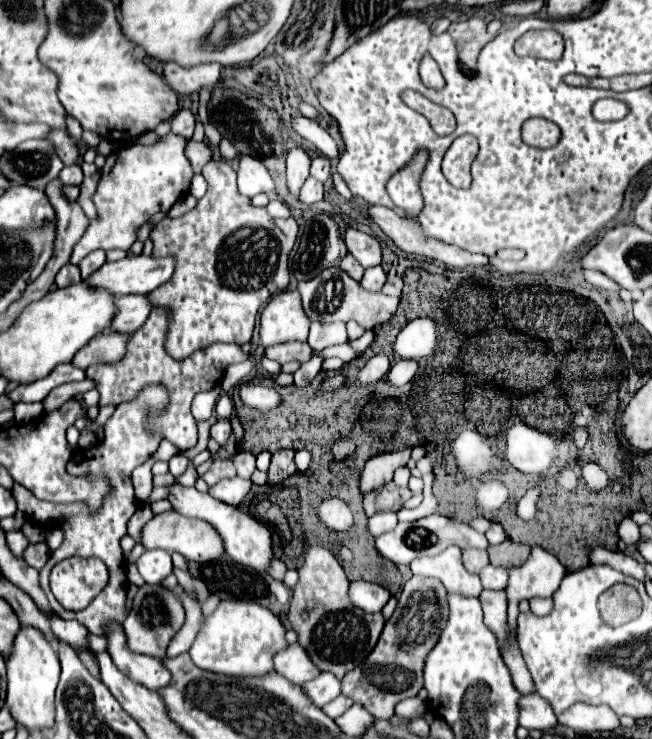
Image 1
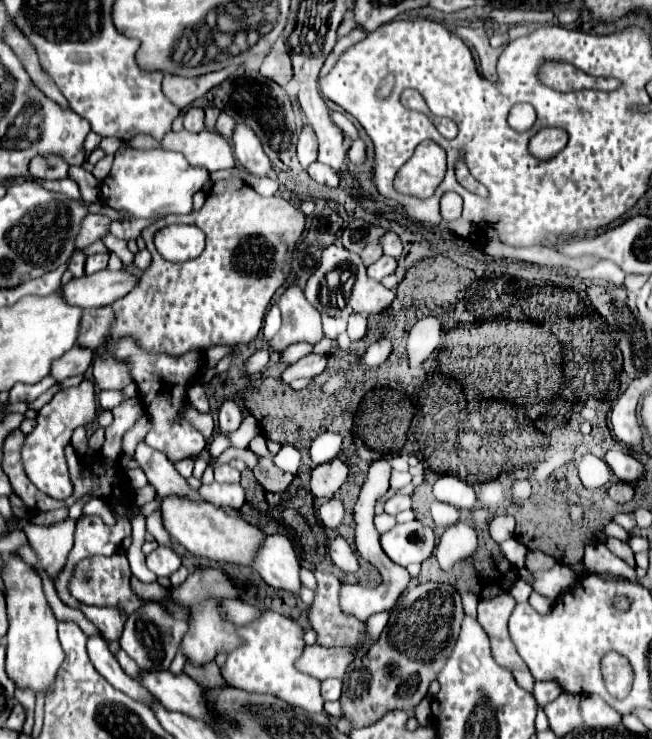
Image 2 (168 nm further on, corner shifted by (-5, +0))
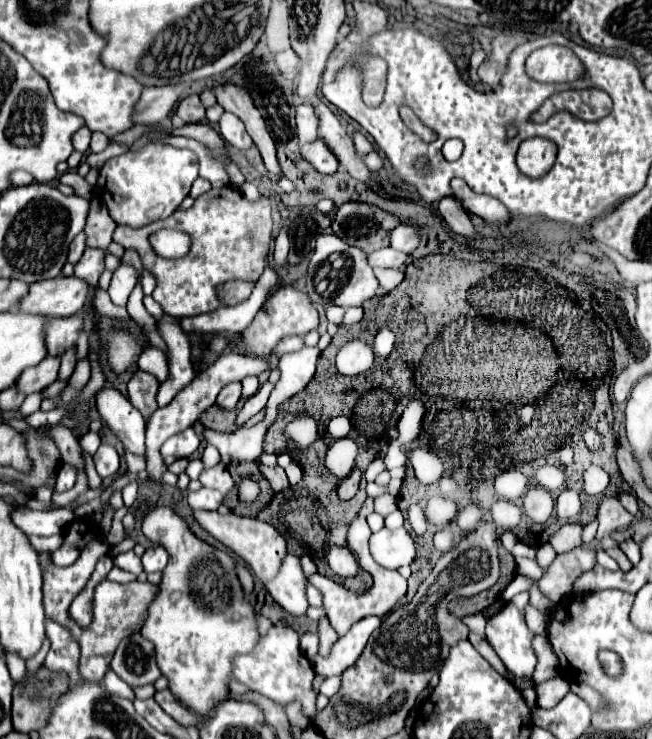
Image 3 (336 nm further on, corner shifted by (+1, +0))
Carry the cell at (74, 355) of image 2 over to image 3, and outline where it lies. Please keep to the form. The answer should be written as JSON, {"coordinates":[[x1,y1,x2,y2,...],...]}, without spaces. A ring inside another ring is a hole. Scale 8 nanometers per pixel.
{"coordinates":[[47,356,45,360,41,360,41,364,27,368,21,374,21,380,17,380,17,386,25,392,25,394,33,394,33,392,41,392,45,386,53,384,57,380,57,372,61,366,61,358,57,356]]}

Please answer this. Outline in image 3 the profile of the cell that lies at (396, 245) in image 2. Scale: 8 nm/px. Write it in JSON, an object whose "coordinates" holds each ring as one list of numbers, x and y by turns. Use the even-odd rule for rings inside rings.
{"coordinates":[[399,224,393,232,391,232,391,248,409,254,411,250,415,250,419,244,419,234,415,226,403,226]]}

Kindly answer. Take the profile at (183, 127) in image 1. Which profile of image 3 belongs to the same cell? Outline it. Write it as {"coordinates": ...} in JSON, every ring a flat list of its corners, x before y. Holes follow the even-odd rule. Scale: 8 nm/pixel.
{"coordinates":[[193,94,193,96,185,98,185,100,181,100,175,114,179,118,183,118,183,122,187,122,187,124,197,124,197,122,201,122,205,118,205,108,203,108,199,96]]}

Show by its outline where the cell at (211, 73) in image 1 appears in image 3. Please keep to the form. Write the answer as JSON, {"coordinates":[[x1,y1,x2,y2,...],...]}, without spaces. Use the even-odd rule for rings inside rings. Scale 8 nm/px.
{"coordinates":[[149,86,143,90,141,100,137,102,135,120,137,124,149,124,149,122,161,122,165,120,173,106,177,104,181,94,181,86]]}

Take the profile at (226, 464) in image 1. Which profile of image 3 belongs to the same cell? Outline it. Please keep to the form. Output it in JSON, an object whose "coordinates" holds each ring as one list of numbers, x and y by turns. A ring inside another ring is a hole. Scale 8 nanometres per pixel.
{"coordinates":[[217,464,213,468,207,468,201,472,199,476,199,482,205,486,205,488,217,488,221,490,223,494,227,494,229,490,235,488,235,482,229,474,229,470,223,466,223,464]]}

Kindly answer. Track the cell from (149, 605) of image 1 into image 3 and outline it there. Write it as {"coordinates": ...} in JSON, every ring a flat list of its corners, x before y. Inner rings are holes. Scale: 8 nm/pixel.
{"coordinates":[[135,632,129,638,121,640,119,648,113,654,111,668,129,686,153,684,161,676,161,670,157,668,157,660,155,660,153,642,145,640,141,632]]}

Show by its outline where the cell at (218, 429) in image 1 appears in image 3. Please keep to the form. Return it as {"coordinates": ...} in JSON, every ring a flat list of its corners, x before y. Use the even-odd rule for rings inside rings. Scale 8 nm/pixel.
{"coordinates":[[233,382,233,384,227,384,219,396,217,396,217,406,219,408,225,408,225,410,233,410,235,404,239,402,239,396,241,396,241,382]]}

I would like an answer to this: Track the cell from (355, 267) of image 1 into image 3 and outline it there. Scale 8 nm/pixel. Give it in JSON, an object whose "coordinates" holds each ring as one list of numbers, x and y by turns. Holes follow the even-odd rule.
{"coordinates":[[343,204,331,224,335,236,345,240,349,246,361,248,371,254,379,248,389,246,389,232,399,220,387,212,381,212,369,204]]}

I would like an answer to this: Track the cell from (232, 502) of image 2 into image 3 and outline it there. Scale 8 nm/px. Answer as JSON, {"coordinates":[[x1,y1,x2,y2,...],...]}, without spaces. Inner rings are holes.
{"coordinates":[[201,488,197,492,189,492,187,500,189,500,189,506,193,510,201,508,201,510,217,510,223,502,223,494,217,492,217,490,209,490,209,488]]}

